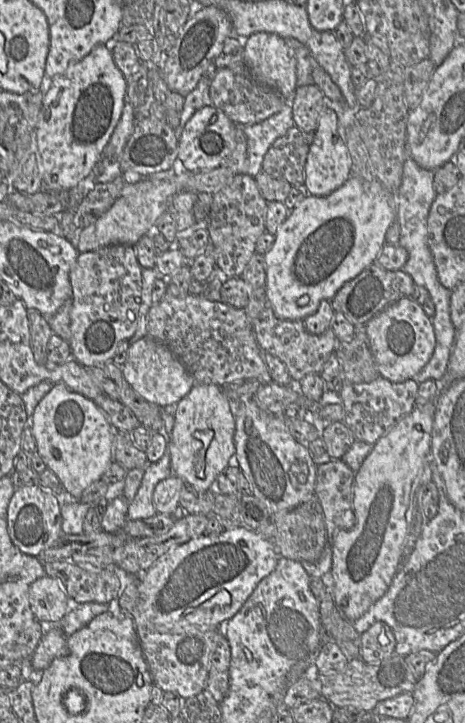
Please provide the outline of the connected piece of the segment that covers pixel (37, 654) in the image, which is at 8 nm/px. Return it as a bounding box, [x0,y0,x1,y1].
[31,625,67,671]

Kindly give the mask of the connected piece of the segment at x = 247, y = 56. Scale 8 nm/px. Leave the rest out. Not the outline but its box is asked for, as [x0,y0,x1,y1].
[243,32,297,103]

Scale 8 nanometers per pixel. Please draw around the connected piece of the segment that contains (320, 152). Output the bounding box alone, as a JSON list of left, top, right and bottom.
[304,107,351,196]

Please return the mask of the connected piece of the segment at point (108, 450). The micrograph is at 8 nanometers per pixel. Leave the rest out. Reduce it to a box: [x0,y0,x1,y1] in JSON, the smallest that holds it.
[32,384,114,501]

